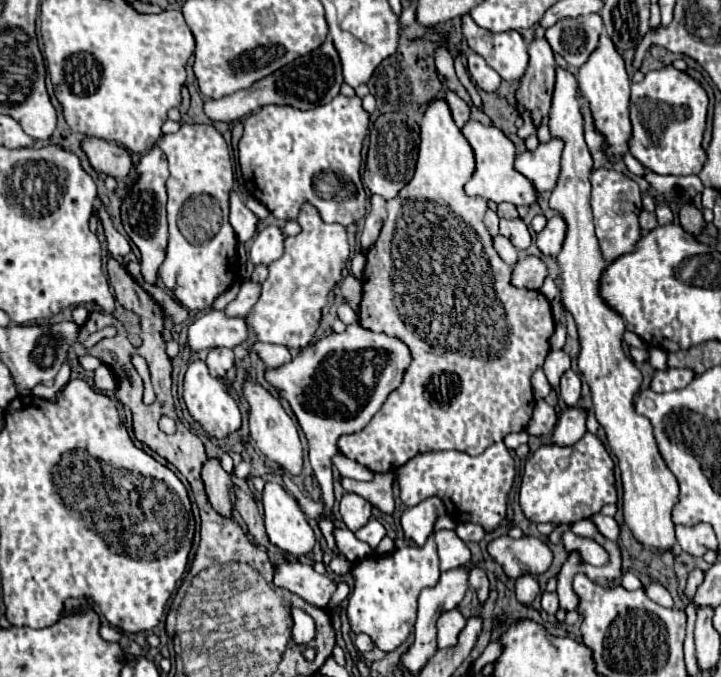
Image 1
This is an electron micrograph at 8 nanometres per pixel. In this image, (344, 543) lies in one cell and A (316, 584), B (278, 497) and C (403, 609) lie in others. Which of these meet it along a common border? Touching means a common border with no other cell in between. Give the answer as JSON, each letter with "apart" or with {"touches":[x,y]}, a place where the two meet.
{"A":"apart","B":"apart","C":{"touches":[362,559]}}

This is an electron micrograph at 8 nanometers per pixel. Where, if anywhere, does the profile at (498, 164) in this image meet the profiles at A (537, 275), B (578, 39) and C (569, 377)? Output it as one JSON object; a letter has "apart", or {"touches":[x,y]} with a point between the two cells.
{"A":"apart","B":"apart","C":"apart"}

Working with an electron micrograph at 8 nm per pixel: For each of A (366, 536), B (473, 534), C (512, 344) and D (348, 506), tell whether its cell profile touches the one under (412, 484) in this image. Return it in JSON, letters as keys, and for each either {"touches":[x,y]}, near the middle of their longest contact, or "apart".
{"A":"apart","B":{"touches":[473,523]},"C":{"touches":[447,450]},"D":"apart"}

